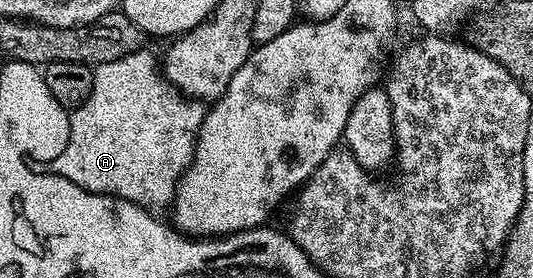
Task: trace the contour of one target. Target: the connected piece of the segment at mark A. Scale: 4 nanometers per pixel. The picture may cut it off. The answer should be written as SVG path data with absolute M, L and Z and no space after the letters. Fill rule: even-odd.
M142 48L131 52L127 56L123 56L119 60L111 60L107 64L96 67L93 70L93 87L91 88L91 96L88 102L84 102L82 106L76 107L69 116L69 139L64 148L56 151L57 158L51 166L52 173L63 176L67 180L71 180L75 184L79 184L79 188L83 188L87 192L95 192L96 194L110 194L116 198L122 198L128 202L134 202L137 206L141 206L144 210L150 212L161 212L161 210L172 203L175 192L177 191L177 182L185 175L186 168L191 164L193 159L193 149L197 147L197 134L201 130L201 125L207 113L207 106L204 101L194 100L185 97L184 94L173 89L168 82L165 81L162 71L159 69L159 62L153 59L153 54L148 48Z

